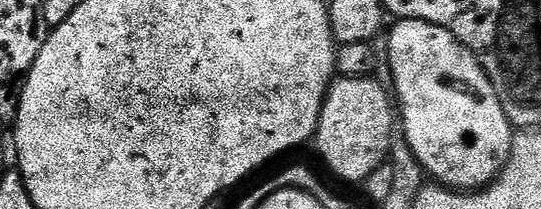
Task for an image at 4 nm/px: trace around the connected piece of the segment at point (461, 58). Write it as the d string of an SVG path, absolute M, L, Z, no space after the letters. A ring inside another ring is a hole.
M397 20L394 25L387 32L389 61L397 88L396 99L401 100L399 120L415 158L430 177L437 179L434 181L438 185L463 192L486 188L505 168L515 135L514 125L509 123L499 102L499 94L495 94L495 86L491 86L476 54L447 30L422 20Z

